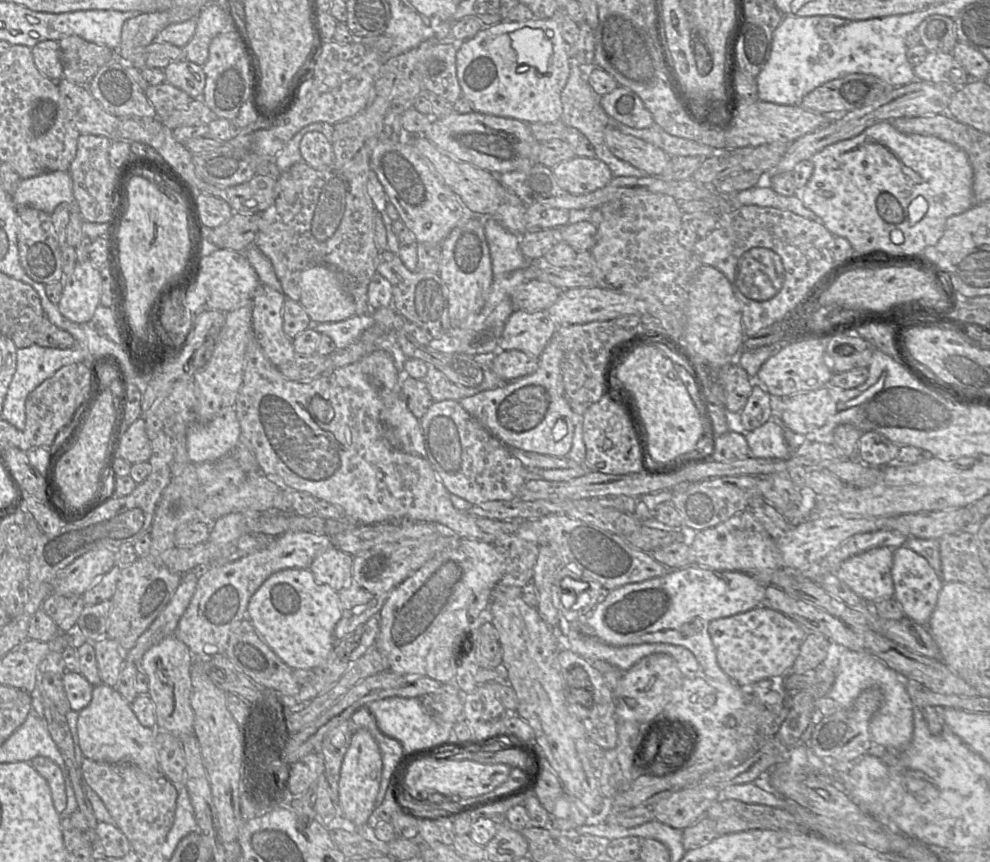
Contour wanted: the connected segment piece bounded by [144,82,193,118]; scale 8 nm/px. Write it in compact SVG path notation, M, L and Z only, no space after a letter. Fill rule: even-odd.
M167 82L149 85L144 93L158 118L166 118L173 111L183 109L193 100L186 92Z

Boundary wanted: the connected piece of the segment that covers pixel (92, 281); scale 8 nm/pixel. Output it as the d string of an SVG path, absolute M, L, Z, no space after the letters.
M76 261L73 273L64 276L63 292L57 304L60 313L74 323L90 321L100 305L102 279L100 270L90 261Z

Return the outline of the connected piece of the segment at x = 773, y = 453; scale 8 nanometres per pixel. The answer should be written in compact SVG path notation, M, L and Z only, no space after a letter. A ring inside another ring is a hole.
M773 415L759 428L746 434L751 455L763 459L786 459L790 457L790 448L784 439L784 426L776 423Z

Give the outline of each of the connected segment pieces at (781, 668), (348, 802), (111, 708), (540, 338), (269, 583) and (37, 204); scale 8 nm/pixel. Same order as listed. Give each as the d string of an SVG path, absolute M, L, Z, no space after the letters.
M760 605L747 612L713 620L708 627L717 661L731 680L742 688L768 678L786 677L807 631L785 614Z
M359 729L351 735L350 744L343 757L338 784L339 806L344 816L355 826L364 826L375 808L382 775L380 749L366 729Z
M104 683L93 687L90 703L79 712L77 732L83 757L110 764L131 763L145 773L161 771L155 729L146 728L139 722L131 705L114 687Z
M514 310L505 323L498 349L519 350L540 357L557 327L547 311Z
M285 569L272 574L252 595L245 619L250 620L263 641L291 669L313 670L326 661L334 648L334 628L341 615L338 592L318 583L309 569Z
M54 171L22 179L11 199L17 207L31 207L48 214L60 205L75 208L69 171Z

